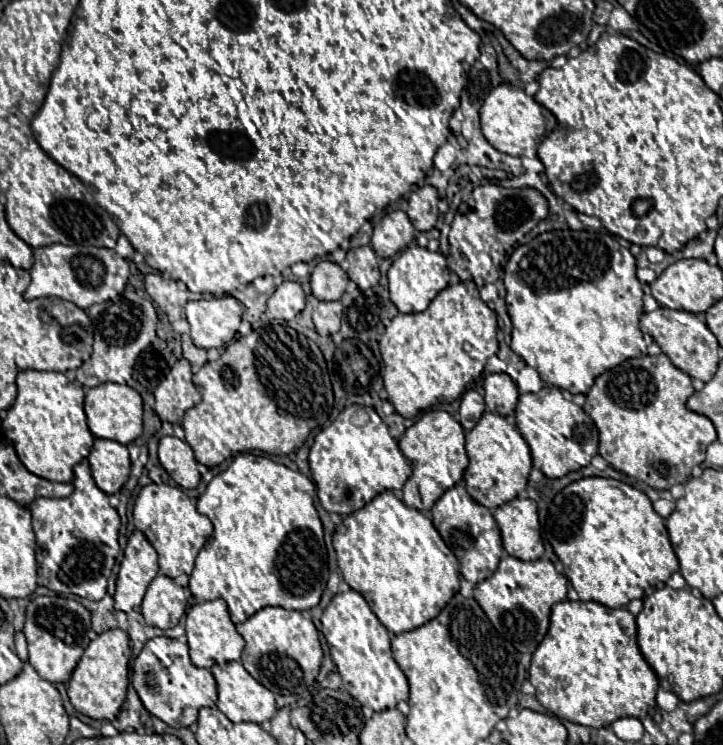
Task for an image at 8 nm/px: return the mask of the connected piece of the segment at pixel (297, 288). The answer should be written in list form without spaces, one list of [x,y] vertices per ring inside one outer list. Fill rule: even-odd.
[[[284,281],[270,295],[270,299],[268,299],[268,311],[276,319],[290,321],[290,319],[294,319],[304,309],[304,303],[306,303],[306,299],[304,299],[302,285],[296,283],[296,281]]]

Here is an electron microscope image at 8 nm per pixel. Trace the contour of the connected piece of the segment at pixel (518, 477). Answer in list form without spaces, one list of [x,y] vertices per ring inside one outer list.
[[[486,411],[482,415],[482,419],[476,423],[476,427],[472,431],[466,433],[466,453],[468,453],[468,467],[464,471],[464,481],[466,481],[466,491],[484,507],[488,509],[496,509],[498,505],[514,499],[520,491],[526,489],[526,483],[528,483],[528,475],[530,475],[530,469],[532,469],[532,459],[530,459],[530,449],[524,441],[524,437],[520,435],[520,431],[508,423],[504,417],[496,415],[496,413],[490,413]]]

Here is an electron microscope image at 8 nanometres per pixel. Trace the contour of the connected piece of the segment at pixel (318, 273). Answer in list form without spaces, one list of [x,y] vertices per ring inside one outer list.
[[[320,261],[310,277],[312,293],[320,301],[338,301],[348,285],[346,271],[332,263],[332,261]]]

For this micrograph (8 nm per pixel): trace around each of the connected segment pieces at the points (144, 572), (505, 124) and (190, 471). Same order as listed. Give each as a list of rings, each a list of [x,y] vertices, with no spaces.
[[[134,531],[124,549],[124,559],[120,563],[114,609],[130,613],[140,607],[148,583],[158,575],[158,555],[144,537],[144,533]]]
[[[502,83],[496,89],[492,89],[480,107],[480,125],[482,125],[482,133],[486,141],[494,149],[506,155],[514,155],[514,157],[534,157],[536,155],[538,141],[548,131],[546,129],[548,121],[554,121],[554,117],[550,119],[548,111],[540,103],[536,103],[534,97],[528,97],[520,87],[514,87],[510,83]]]
[[[162,437],[158,445],[160,465],[168,471],[168,475],[182,487],[194,489],[200,481],[200,473],[196,469],[196,459],[190,445],[178,437]]]

